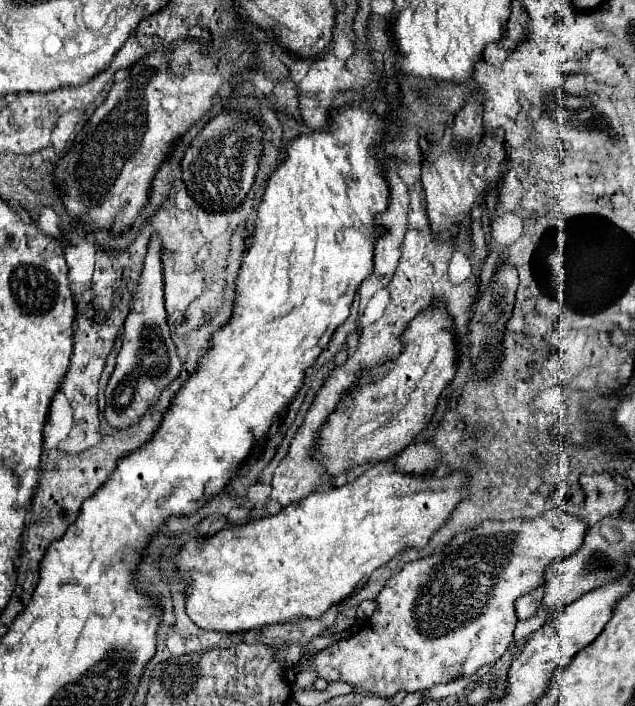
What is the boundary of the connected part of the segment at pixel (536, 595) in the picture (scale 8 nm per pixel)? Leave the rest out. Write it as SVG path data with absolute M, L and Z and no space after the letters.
M543 587L519 597L515 601L515 613L517 613L517 619L529 619L537 613L537 609L541 607L541 599L543 599Z

